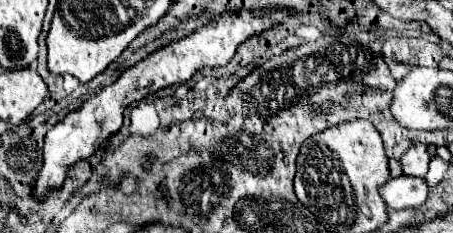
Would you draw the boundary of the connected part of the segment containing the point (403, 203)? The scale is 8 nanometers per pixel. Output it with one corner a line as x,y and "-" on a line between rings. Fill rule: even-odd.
395,177
379,187
379,195
391,209
417,209
425,203
429,187
425,179
419,177

